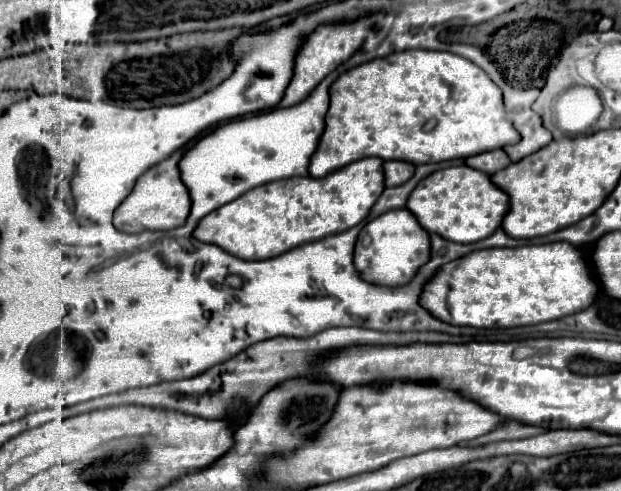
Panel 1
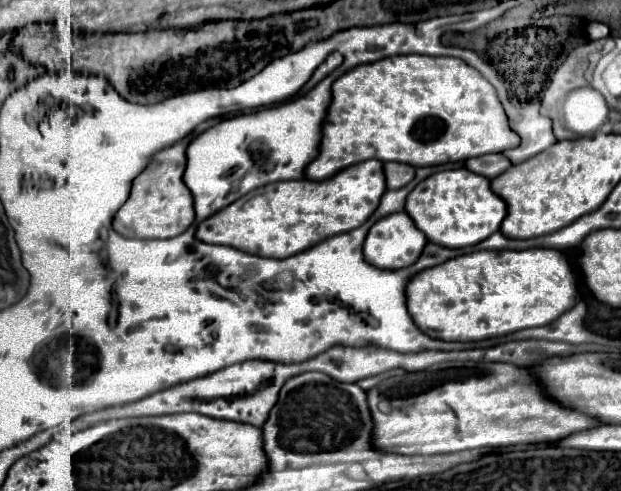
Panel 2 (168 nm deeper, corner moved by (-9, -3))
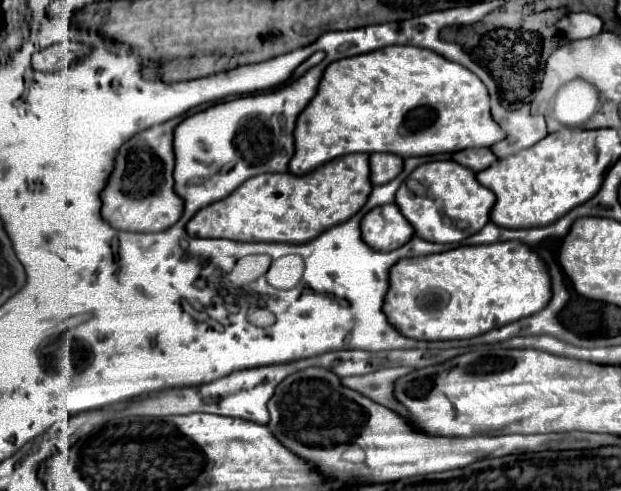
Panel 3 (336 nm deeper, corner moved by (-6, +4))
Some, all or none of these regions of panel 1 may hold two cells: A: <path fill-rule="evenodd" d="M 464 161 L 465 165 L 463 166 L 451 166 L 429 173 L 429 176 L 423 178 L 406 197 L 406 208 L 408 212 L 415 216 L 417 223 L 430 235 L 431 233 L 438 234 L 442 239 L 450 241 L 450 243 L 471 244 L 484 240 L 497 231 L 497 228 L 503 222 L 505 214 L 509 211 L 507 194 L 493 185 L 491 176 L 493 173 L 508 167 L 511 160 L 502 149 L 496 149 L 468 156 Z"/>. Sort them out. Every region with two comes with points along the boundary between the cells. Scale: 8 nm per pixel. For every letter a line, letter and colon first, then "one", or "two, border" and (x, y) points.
A: two, border (465, 165), (484, 171), (490, 177)

